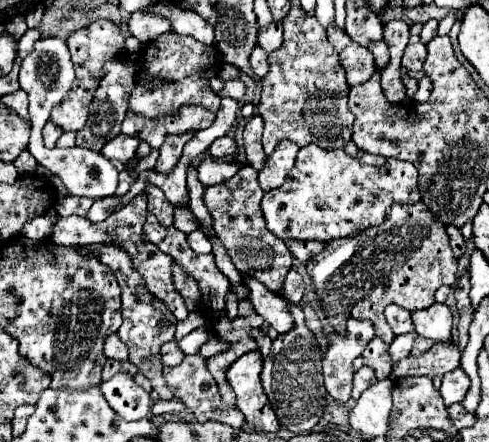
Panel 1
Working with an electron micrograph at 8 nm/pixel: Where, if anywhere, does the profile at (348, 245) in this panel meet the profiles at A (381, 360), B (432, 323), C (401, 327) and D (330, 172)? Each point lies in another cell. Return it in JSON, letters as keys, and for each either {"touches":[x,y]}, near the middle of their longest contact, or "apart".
{"A":{"touches":[382,340]},"B":{"touches":[422,308]},"C":{"touches":[387,320]},"D":{"touches":[374,226]}}

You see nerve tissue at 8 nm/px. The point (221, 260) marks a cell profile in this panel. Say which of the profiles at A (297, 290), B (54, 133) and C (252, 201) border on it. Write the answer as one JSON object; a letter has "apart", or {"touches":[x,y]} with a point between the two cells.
{"A":"apart","B":"apart","C":{"touches":[229,255]}}

